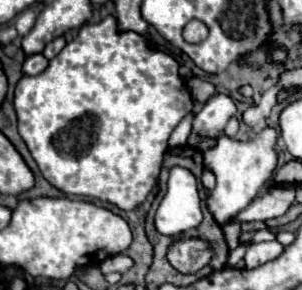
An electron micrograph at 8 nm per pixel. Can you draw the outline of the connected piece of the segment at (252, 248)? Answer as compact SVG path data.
M267 241L267 243L255 243L247 247L247 253L243 257L245 261L245 269L255 269L257 265L263 265L265 261L271 261L273 257L277 257L277 253L281 253L283 245L277 241Z

